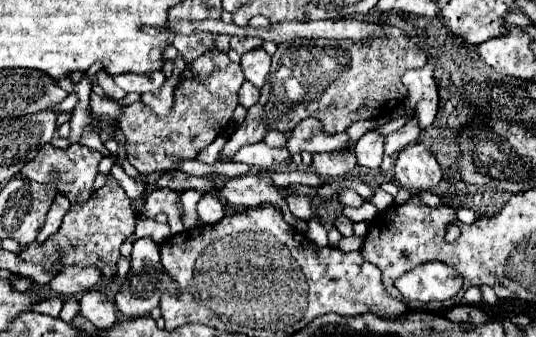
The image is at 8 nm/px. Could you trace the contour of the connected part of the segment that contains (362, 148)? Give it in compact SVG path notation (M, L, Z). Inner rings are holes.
M367 132L363 134L355 148L353 154L357 158L359 166L367 166L367 168L379 168L381 160L383 160L383 136L377 132Z

